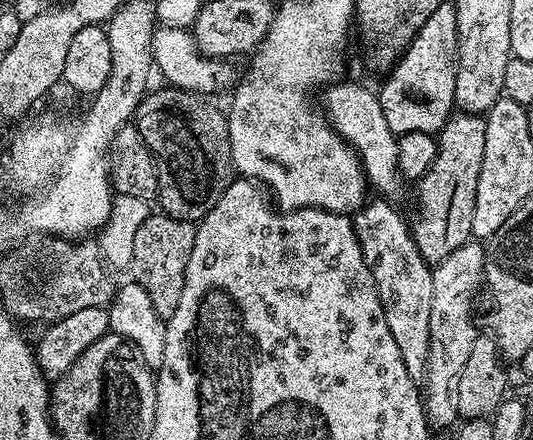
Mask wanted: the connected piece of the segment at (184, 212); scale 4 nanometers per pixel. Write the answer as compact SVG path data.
M170 84L164 87L143 95L133 125L139 129L158 166L158 209L177 220L197 224L237 177L233 148L229 144L229 124L226 113L204 95Z

